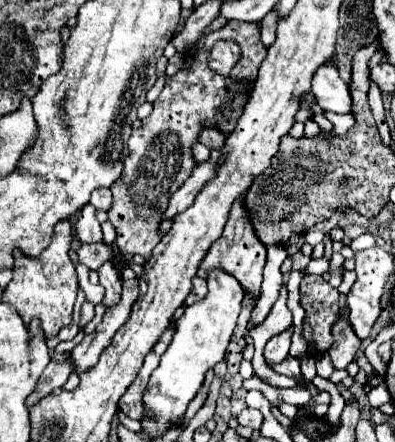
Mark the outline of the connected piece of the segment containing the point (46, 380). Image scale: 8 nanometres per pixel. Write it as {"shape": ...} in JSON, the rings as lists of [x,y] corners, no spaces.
{"shape":[[[66,359],[64,363],[48,363],[48,367],[44,369],[44,373],[40,375],[34,391],[26,397],[26,407],[32,407],[36,403],[40,403],[46,395],[50,395],[56,387],[62,387],[68,379],[68,375],[72,373],[72,361]]]}

